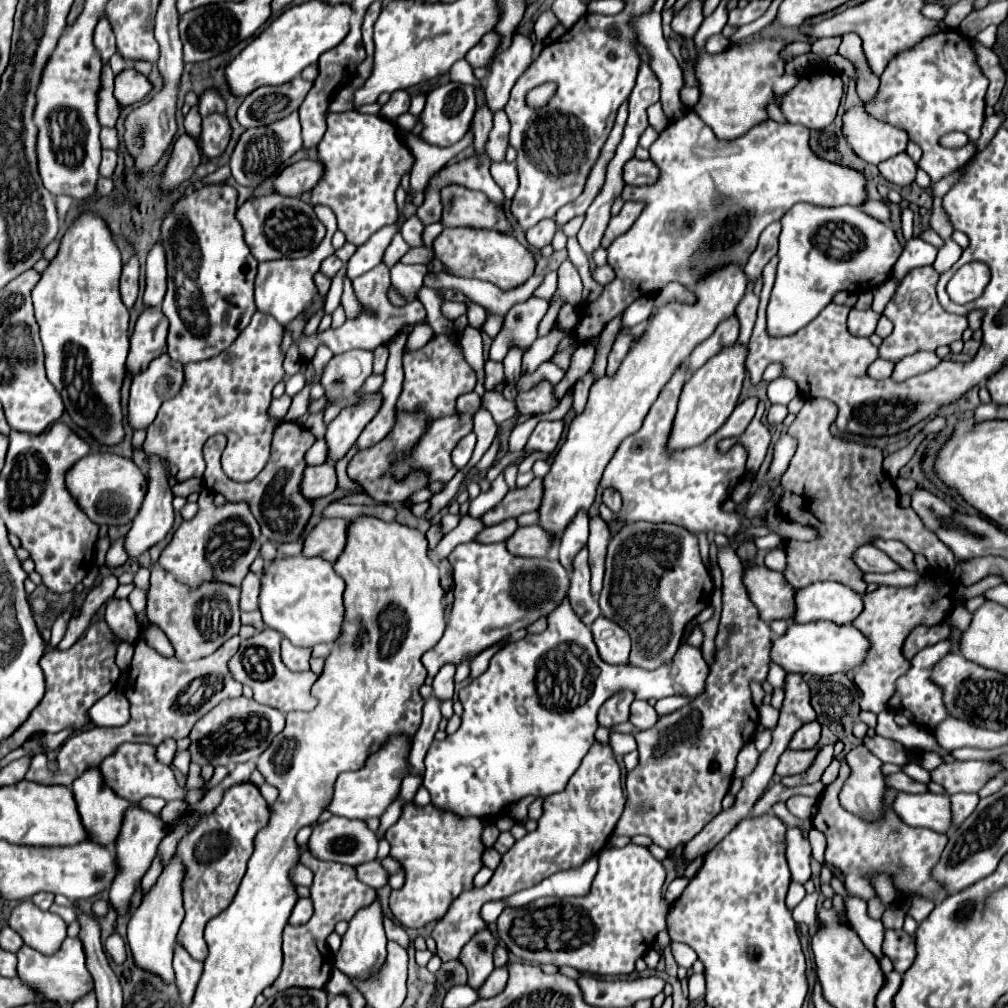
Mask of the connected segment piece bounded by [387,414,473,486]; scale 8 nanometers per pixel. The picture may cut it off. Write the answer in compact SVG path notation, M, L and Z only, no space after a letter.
M455 414L455 416L445 416L445 418L439 418L435 422L431 422L427 426L427 432L419 438L419 444L415 444L415 448L407 450L407 452L401 452L397 456L391 458L391 464L387 468L387 474L395 480L405 480L411 472L425 472L427 476L427 486L431 486L433 482L441 482L441 484L447 484L459 470L453 466L451 462L451 450L455 448L455 444L467 436L469 432L473 432L473 416L469 414Z

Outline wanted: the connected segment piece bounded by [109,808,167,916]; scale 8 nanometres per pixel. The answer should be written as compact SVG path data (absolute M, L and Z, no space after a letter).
M131 808L127 812L121 834L115 844L117 860L119 860L119 876L115 876L115 884L111 884L111 888L109 888L109 902L119 916L125 916L131 912L131 896L135 894L135 888L139 886L141 878L149 870L149 866L155 858L157 846L165 838L165 834L167 834L167 826L161 822L159 816L155 816L143 808Z

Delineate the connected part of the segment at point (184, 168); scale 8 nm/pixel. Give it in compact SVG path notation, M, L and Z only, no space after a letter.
M181 134L173 146L171 158L167 160L161 188L167 192L169 188L179 186L183 180L191 178L199 162L201 162L201 154L195 140L189 134Z

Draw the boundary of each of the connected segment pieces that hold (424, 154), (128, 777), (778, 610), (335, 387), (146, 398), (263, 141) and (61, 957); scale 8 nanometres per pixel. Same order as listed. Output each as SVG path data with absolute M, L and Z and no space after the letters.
M469 130L467 136L459 140L459 144L453 144L449 148L439 148L439 146L421 142L419 136L415 134L407 134L407 144L415 156L415 164L411 170L411 190L421 192L431 174L435 174L443 164L447 164L449 158L455 158L461 150L473 144L473 132Z
M121 744L117 748L115 754L107 756L101 764L99 764L101 776L105 780L107 786L111 786L111 790L115 794L119 794L121 798L127 798L131 802L139 802L145 796L159 796L165 800L185 800L189 806L201 802L203 798L203 790L201 788L187 788L187 786L179 786L173 770L167 764L161 764L157 760L155 748L151 748L151 744Z
M747 564L743 570L743 584L751 602L759 610L759 618L765 622L785 618L793 620L795 590L789 586L781 572L769 570L767 566Z
M351 350L335 354L321 374L321 384L329 396L329 402L341 408L357 404L359 396L355 396L355 392L361 388L365 378L371 376L371 368L371 350Z
M167 354L151 360L151 364L133 378L129 396L129 424L135 430L147 428L155 420L163 400L179 394L181 386L183 364L175 364L175 360Z
M291 112L291 116L285 116L283 120L277 120L269 126L263 128L249 128L241 134L235 152L231 156L231 176L237 180L241 186L255 188L259 186L267 176L273 176L277 168L291 158L299 148L301 148L301 124L299 124L299 114Z
M65 938L59 952L55 956L43 956L41 952L33 950L31 946L23 946L17 952L17 976L23 984L27 984L33 992L41 994L45 1000L53 1002L75 1002L89 990L93 990L93 978L85 966L85 952L79 944L79 938Z

